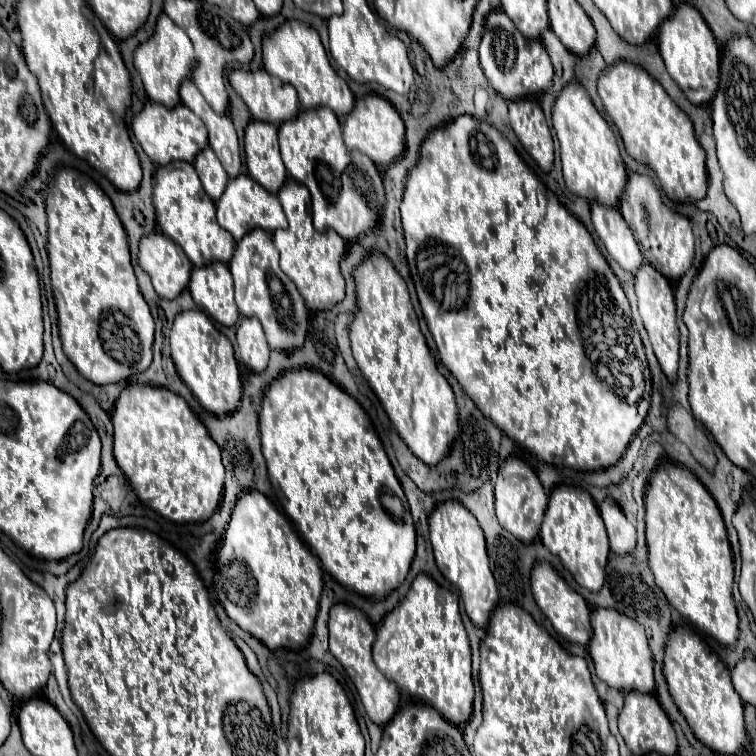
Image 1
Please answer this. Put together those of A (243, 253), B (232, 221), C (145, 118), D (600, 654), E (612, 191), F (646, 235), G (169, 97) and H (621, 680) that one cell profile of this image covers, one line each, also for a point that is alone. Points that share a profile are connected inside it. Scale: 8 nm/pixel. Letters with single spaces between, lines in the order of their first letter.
A
B
C
D H
E
F
G

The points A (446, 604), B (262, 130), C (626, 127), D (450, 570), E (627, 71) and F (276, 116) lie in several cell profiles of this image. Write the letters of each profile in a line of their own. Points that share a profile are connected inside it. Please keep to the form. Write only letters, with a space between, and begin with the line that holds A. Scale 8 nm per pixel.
A
B
C E
D
F

